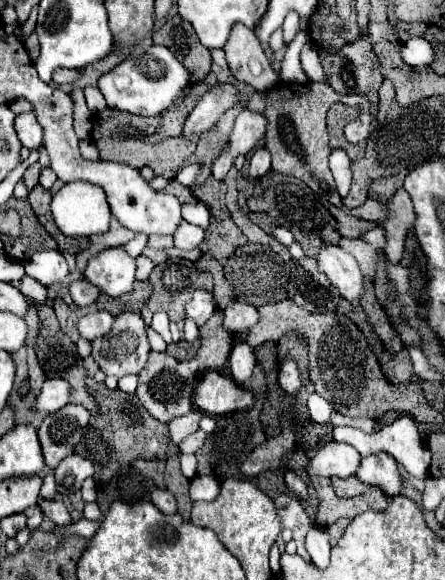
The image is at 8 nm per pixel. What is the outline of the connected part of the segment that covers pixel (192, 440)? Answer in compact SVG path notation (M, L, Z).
M198 429L194 435L188 435L182 443L180 443L180 451L182 453L196 453L198 447L204 443L206 439L206 433L202 429Z

